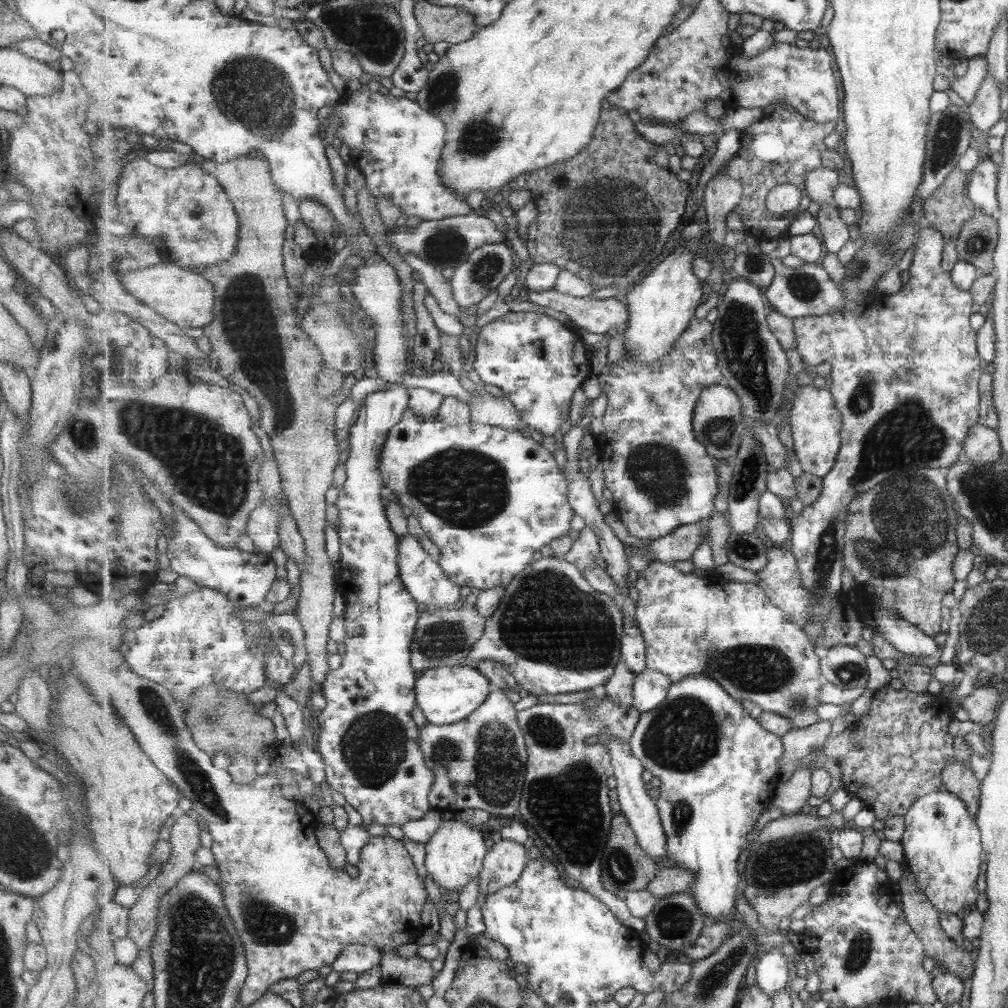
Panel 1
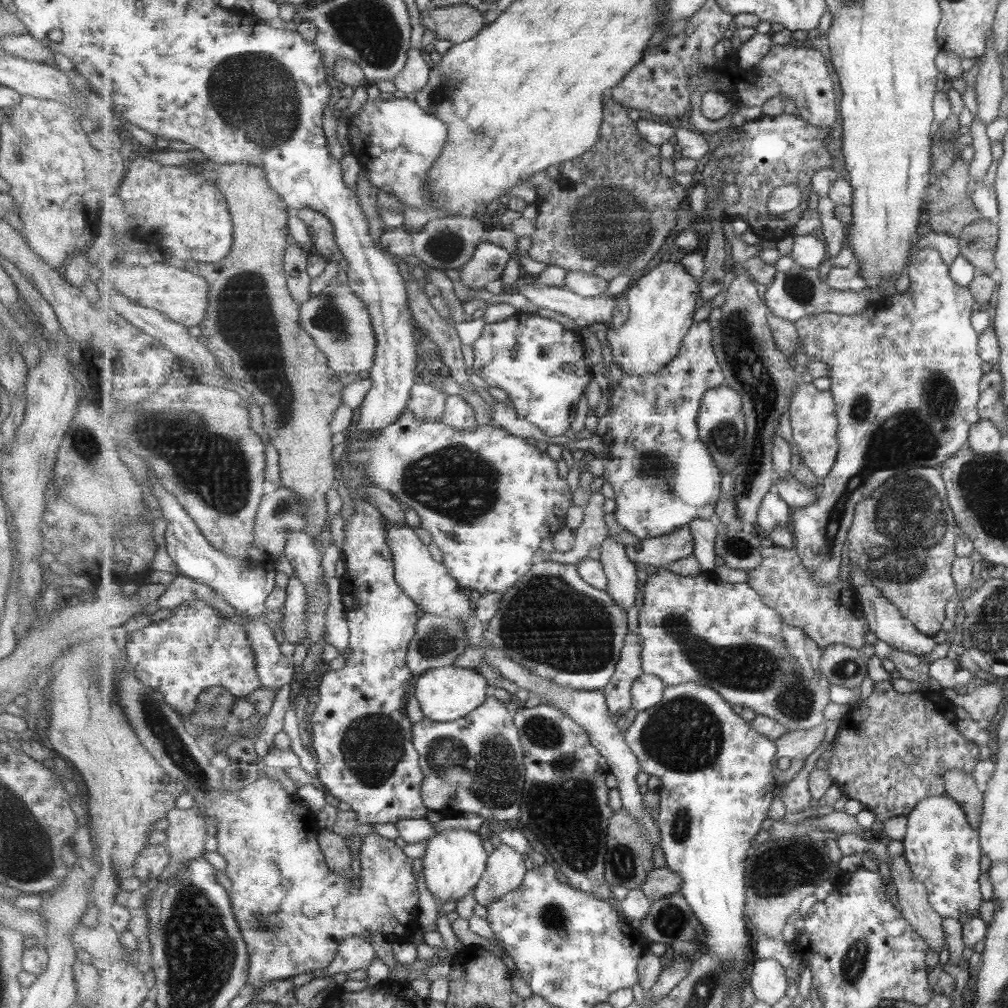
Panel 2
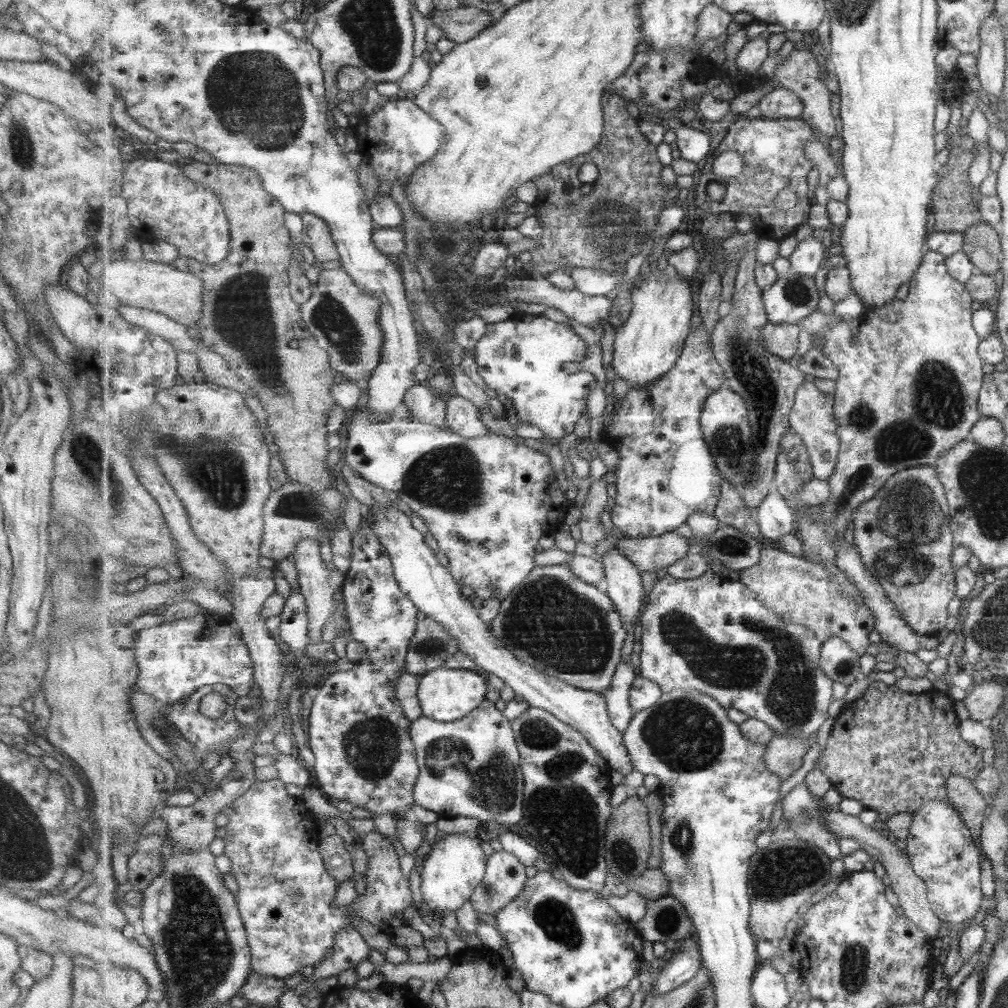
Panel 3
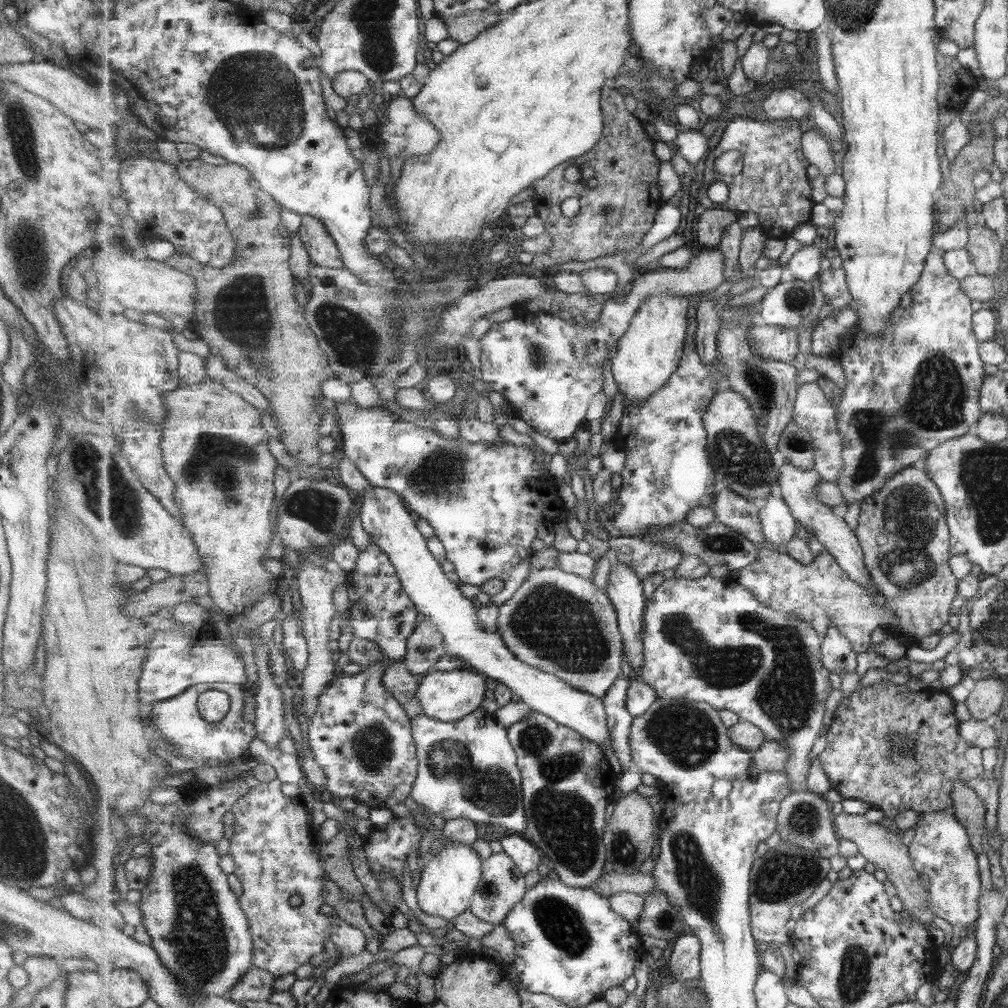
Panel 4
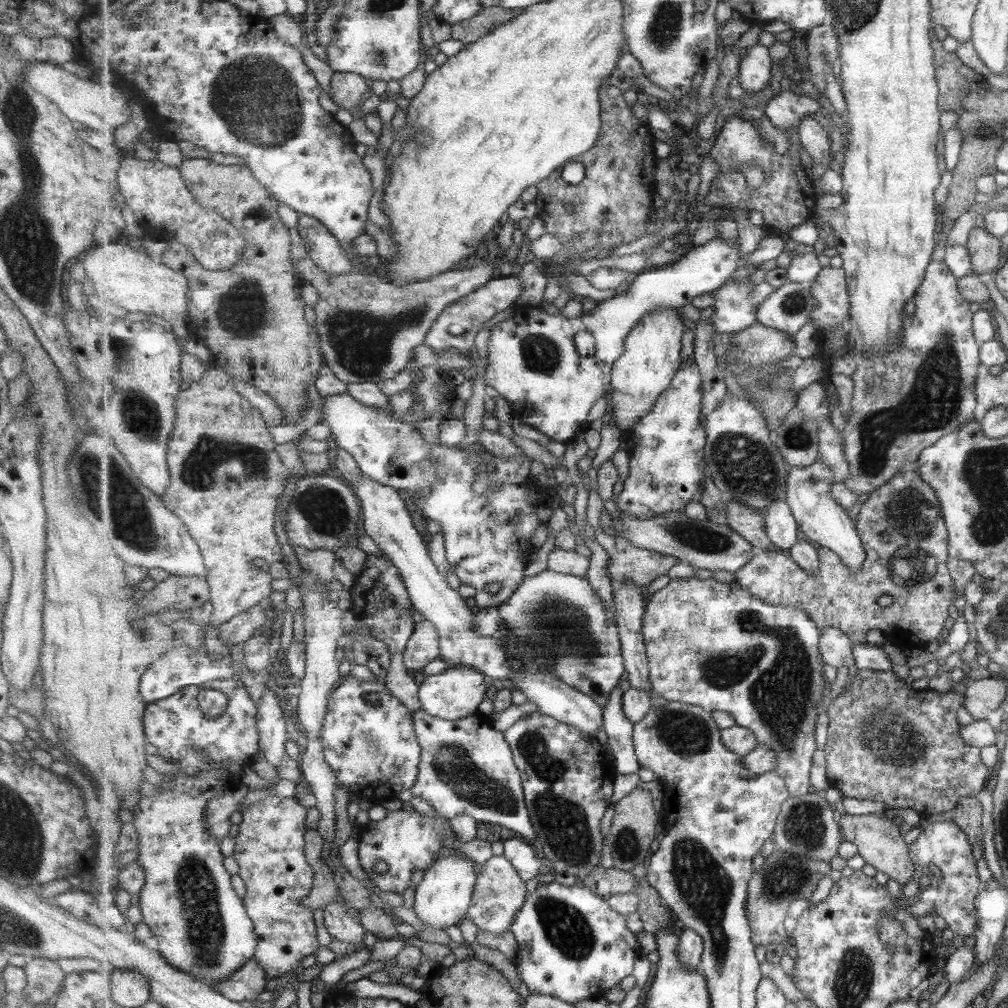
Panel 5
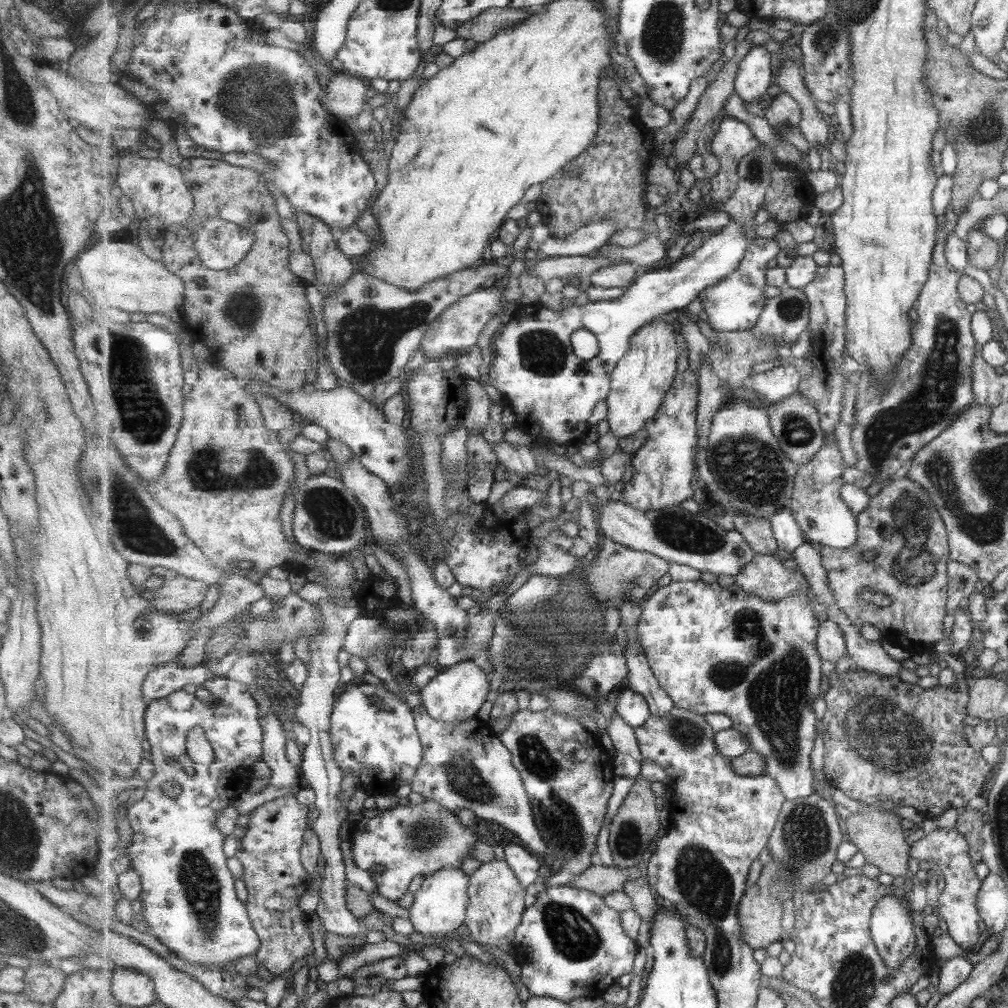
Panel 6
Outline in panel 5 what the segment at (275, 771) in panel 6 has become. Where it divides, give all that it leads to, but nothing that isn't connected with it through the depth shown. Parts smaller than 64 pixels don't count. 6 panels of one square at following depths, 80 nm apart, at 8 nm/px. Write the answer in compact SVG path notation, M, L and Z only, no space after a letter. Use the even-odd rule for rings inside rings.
M268 689L260 700L257 714L257 724L260 728L260 750L270 762L278 769L287 754L286 744L290 740L287 732L287 718L284 717L279 703L278 692Z

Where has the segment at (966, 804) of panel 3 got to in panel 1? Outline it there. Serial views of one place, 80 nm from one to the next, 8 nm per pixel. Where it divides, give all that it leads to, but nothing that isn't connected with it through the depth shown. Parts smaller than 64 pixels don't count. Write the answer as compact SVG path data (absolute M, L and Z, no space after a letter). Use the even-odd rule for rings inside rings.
M953 762L941 771L940 780L943 782L942 789L960 797L967 804L969 815L975 815L980 806L979 782L973 778L973 774L967 770L965 764Z

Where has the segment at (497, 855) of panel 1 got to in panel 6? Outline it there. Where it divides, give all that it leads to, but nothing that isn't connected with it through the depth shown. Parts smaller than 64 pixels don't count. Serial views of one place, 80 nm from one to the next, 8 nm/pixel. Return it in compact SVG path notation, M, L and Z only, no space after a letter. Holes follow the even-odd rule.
M492 859L488 863L482 863L470 875L468 886L469 906L468 919L465 925L470 932L470 940L489 946L497 946L499 949L506 948L507 944L516 944L516 932L521 926L525 914L525 887L506 859Z

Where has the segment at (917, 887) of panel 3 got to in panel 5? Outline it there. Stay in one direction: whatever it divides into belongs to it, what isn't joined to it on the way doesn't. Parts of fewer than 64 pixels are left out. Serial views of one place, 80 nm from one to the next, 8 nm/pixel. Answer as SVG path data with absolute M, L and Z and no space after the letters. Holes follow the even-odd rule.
M891 814L878 815L845 815L841 819L843 837L845 841L854 843L858 847L859 855L866 864L873 866L878 873L885 873L891 879L903 886L913 876L915 866L912 859L907 856L907 844L905 844L904 830L897 826L891 818Z

